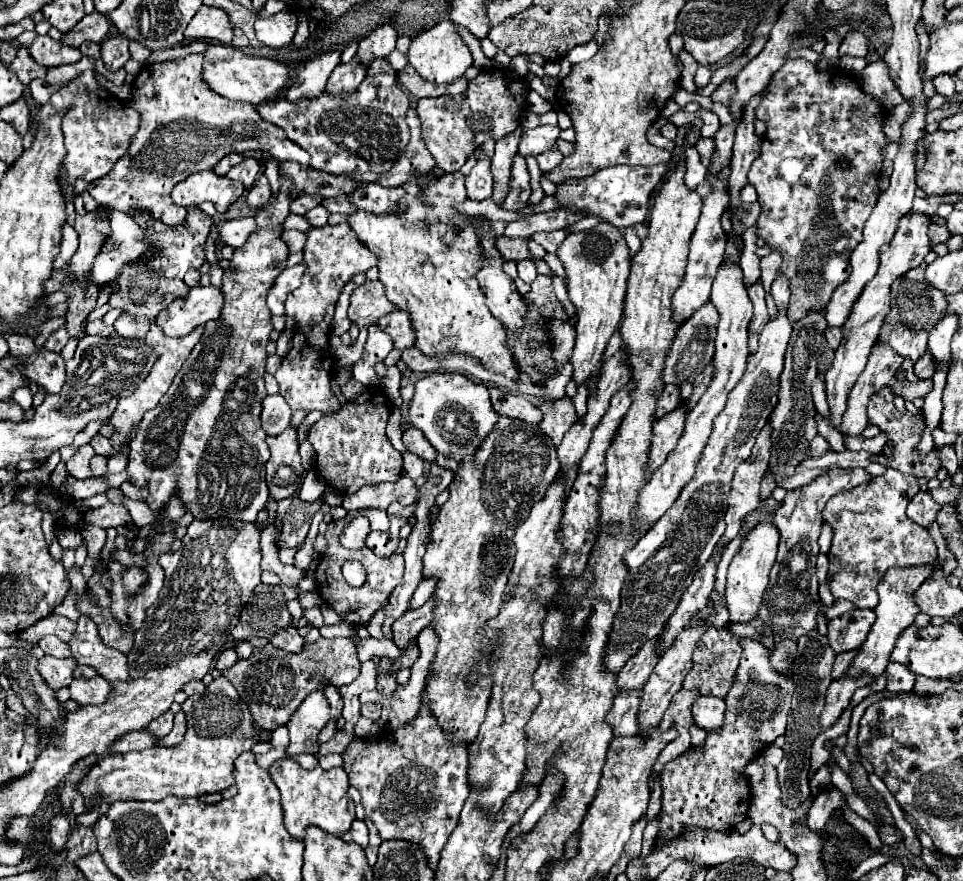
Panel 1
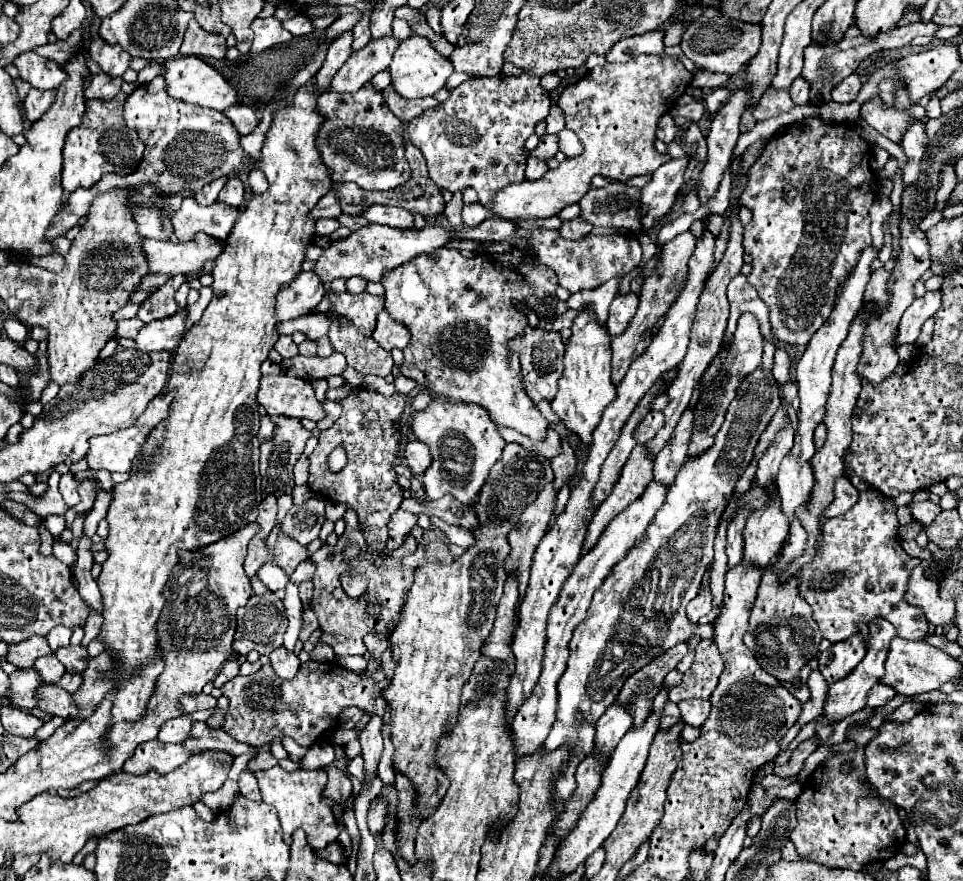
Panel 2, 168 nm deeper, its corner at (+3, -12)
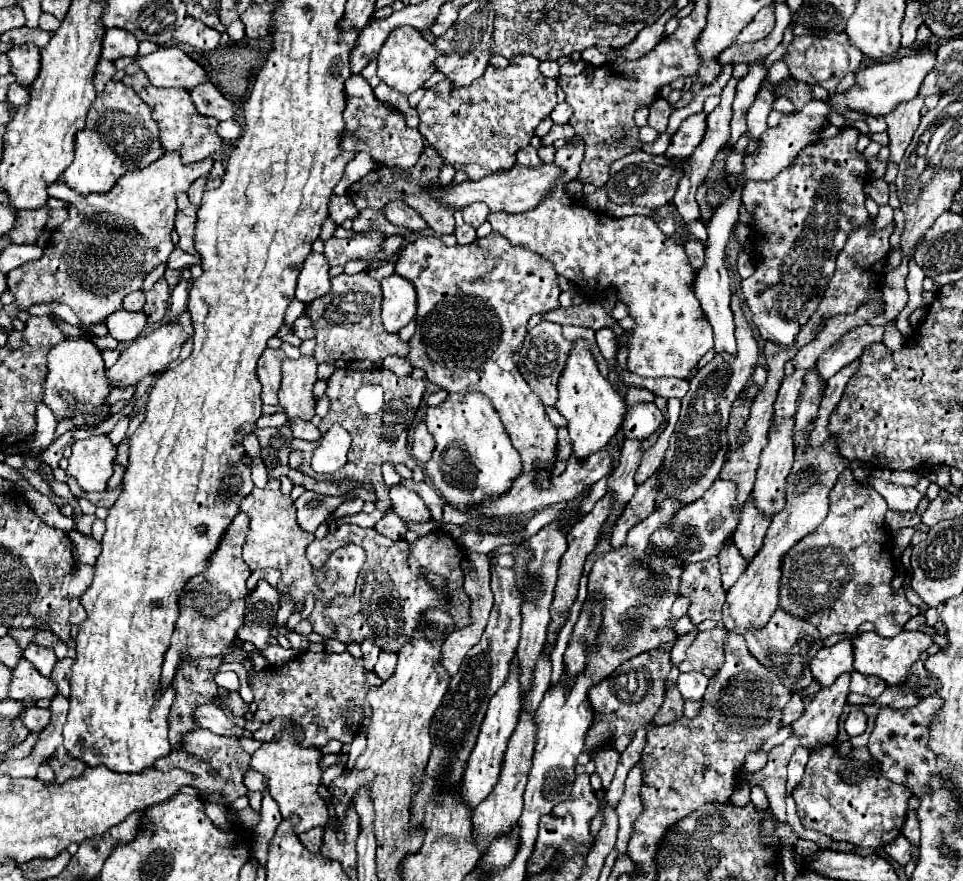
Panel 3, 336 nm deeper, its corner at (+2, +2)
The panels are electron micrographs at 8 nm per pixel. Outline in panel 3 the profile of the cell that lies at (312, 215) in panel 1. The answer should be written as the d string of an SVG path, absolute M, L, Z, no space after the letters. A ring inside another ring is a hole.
M332 196L330 198L330 206L328 206L328 218L334 224L342 224L346 218L356 218L358 210L352 204L352 200L348 200L348 196Z

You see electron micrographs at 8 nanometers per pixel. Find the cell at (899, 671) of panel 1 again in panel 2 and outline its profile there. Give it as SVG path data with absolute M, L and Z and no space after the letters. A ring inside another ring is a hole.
M877 684L871 688L871 694L867 696L867 706L869 708L881 708L885 704L889 704L889 700L895 698L895 690L891 686L885 686L885 684Z

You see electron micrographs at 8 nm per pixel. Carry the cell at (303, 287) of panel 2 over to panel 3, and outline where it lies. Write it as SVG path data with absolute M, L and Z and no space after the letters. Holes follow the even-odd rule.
M308 254L304 260L302 272L298 276L298 286L296 286L296 298L304 304L314 302L316 298L328 294L330 288L330 278L328 278L328 262L324 254Z

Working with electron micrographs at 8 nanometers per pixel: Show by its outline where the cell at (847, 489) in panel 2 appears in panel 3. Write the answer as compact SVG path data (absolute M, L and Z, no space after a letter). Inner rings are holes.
M868 478L868 484L874 486L884 500L888 502L888 508L898 510L898 512L906 512L906 510L916 510L918 504L922 502L924 494L920 494L916 488L906 488L906 486L896 486L892 482L886 480L876 480L876 478Z

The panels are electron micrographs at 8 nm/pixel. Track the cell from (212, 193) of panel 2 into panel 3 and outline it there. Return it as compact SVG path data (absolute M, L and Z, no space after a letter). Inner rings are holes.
M198 178L198 180L190 186L190 190L188 190L188 198L190 198L190 202L196 204L196 206L200 206L200 202L202 202L202 194L204 194L206 180L208 180L208 178Z

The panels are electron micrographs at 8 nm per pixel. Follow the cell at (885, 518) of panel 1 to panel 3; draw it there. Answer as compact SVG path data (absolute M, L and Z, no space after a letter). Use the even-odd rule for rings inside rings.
M850 470L842 472L836 486L832 488L830 512L824 524L820 524L816 532L804 536L804 540L800 540L800 544L788 552L788 560L784 560L784 580L780 584L778 606L810 620L822 638L830 634L856 636L856 630L862 622L872 622L876 626L876 634L880 636L896 636L912 616L920 614L920 608L908 604L904 590L892 588L894 560L892 536L884 524L886 510L886 500L872 486L858 484Z

